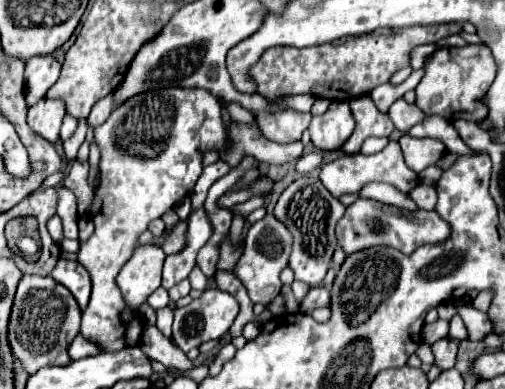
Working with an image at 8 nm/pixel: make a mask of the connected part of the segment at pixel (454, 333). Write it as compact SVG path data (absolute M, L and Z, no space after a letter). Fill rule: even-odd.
M456 314L452 320L450 320L450 332L448 332L450 338L454 340L464 340L466 338L466 326L462 322L462 318Z

